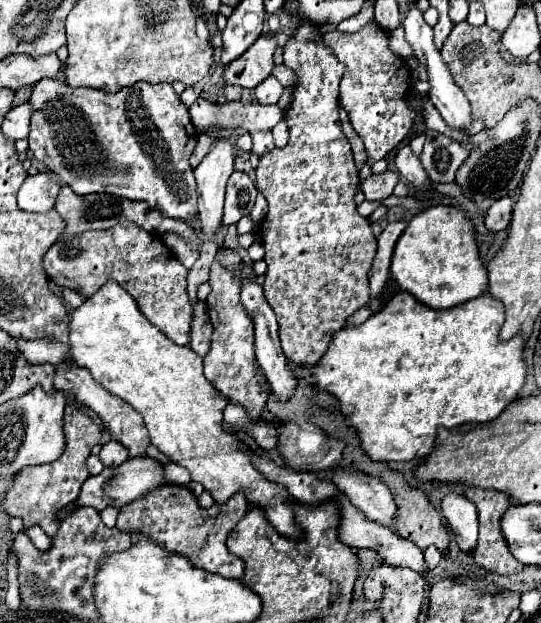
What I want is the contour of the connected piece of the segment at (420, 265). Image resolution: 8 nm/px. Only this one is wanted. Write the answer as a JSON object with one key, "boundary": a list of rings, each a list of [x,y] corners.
{"boundary":[[[450,205],[430,207],[408,221],[394,247],[390,275],[402,291],[408,291],[430,309],[466,303],[488,289],[488,273],[474,243],[474,225],[464,211]]]}

